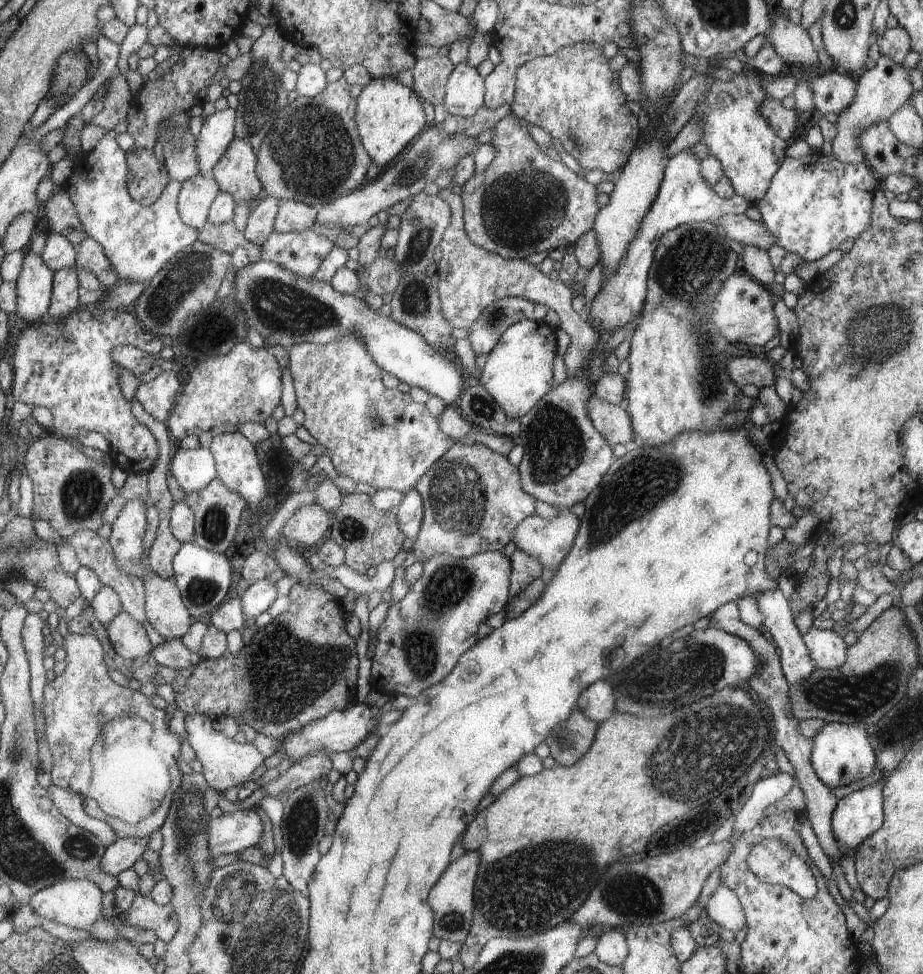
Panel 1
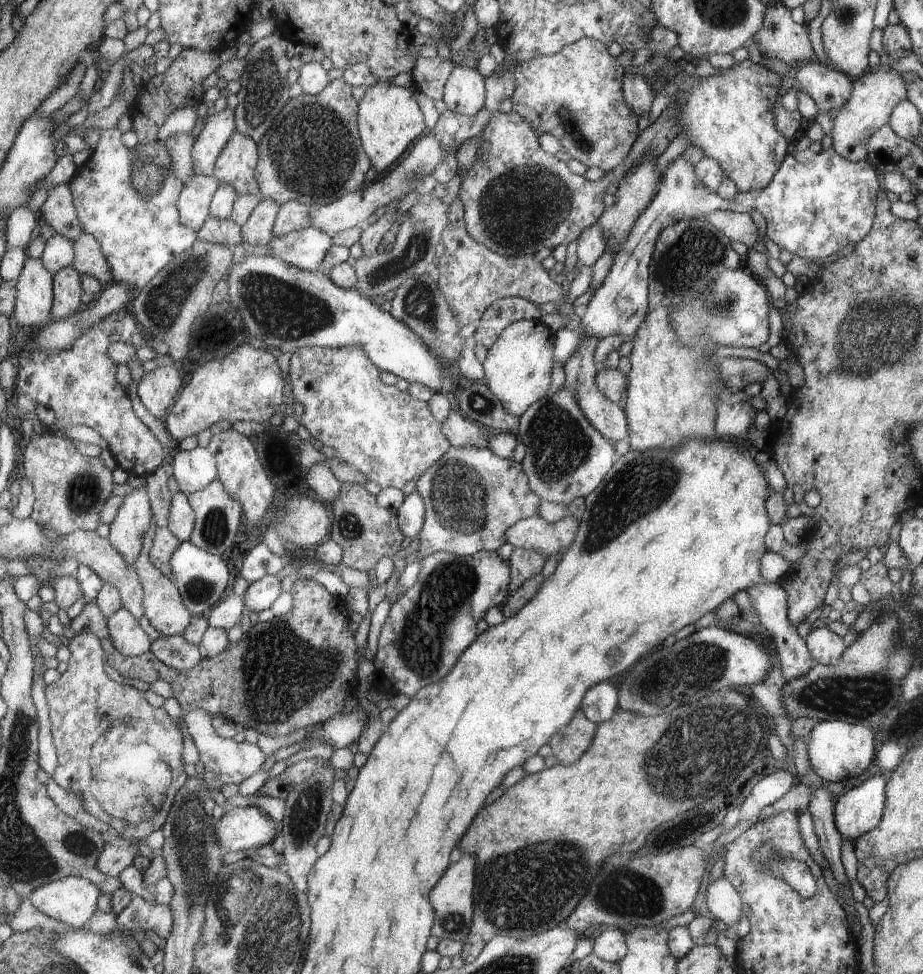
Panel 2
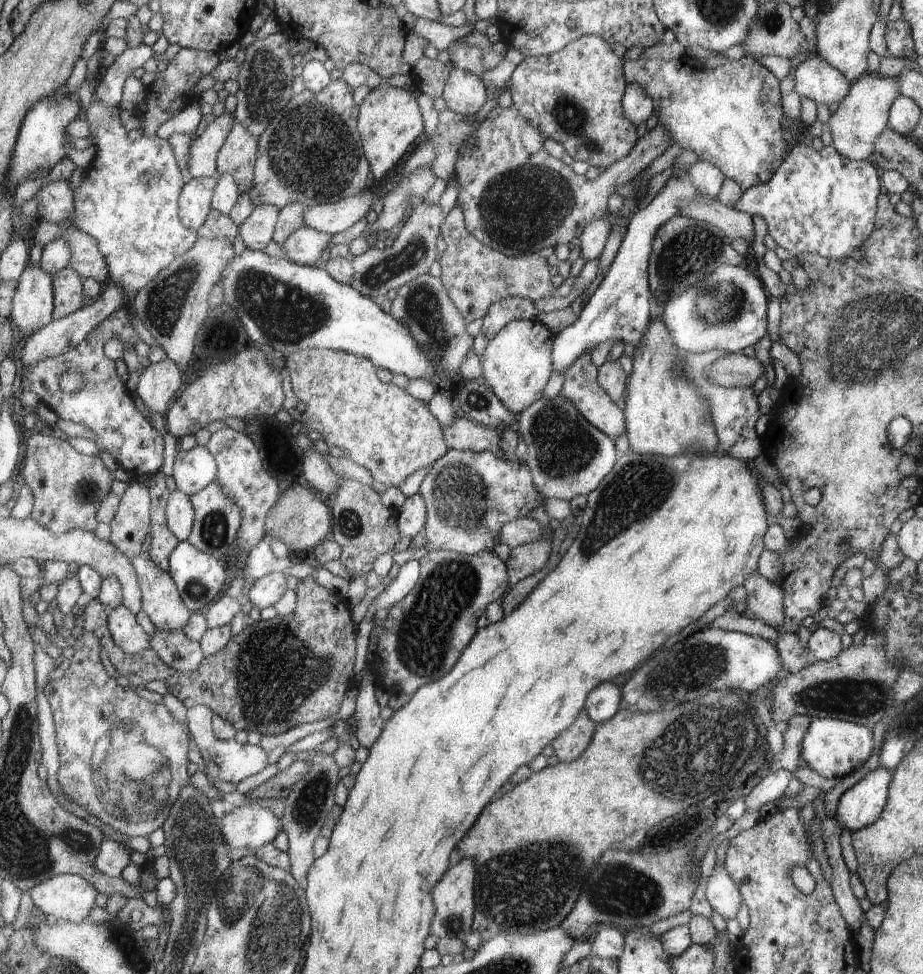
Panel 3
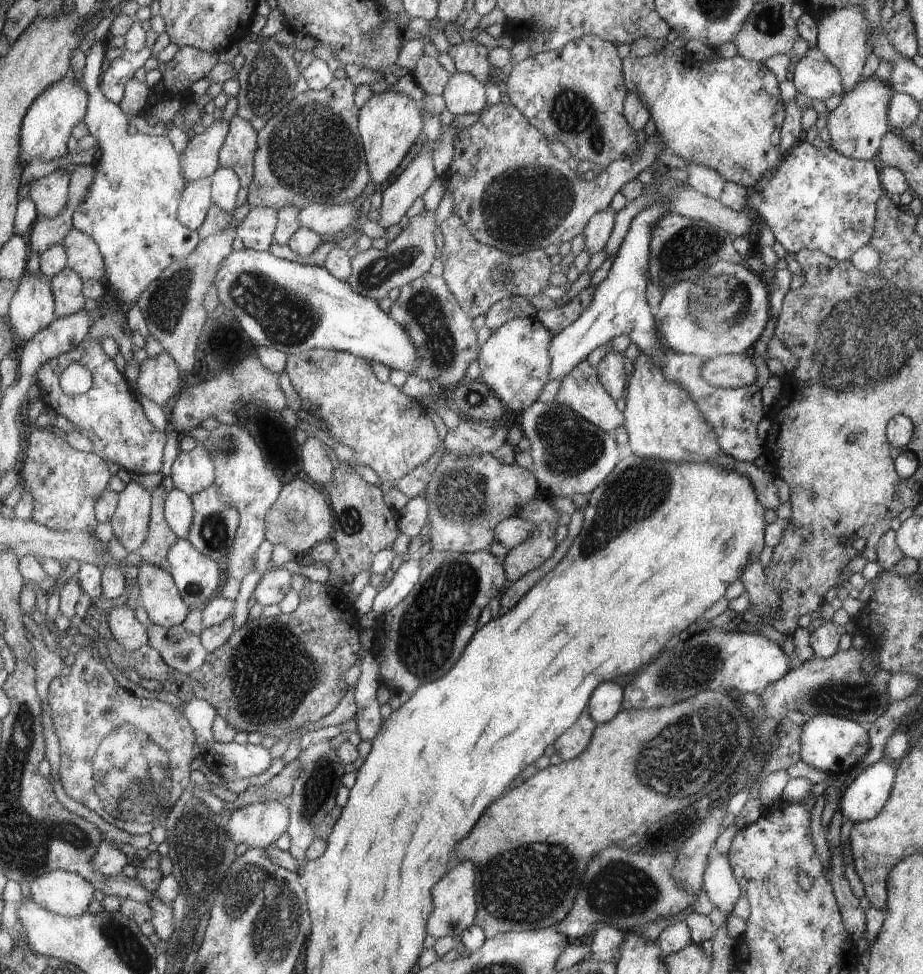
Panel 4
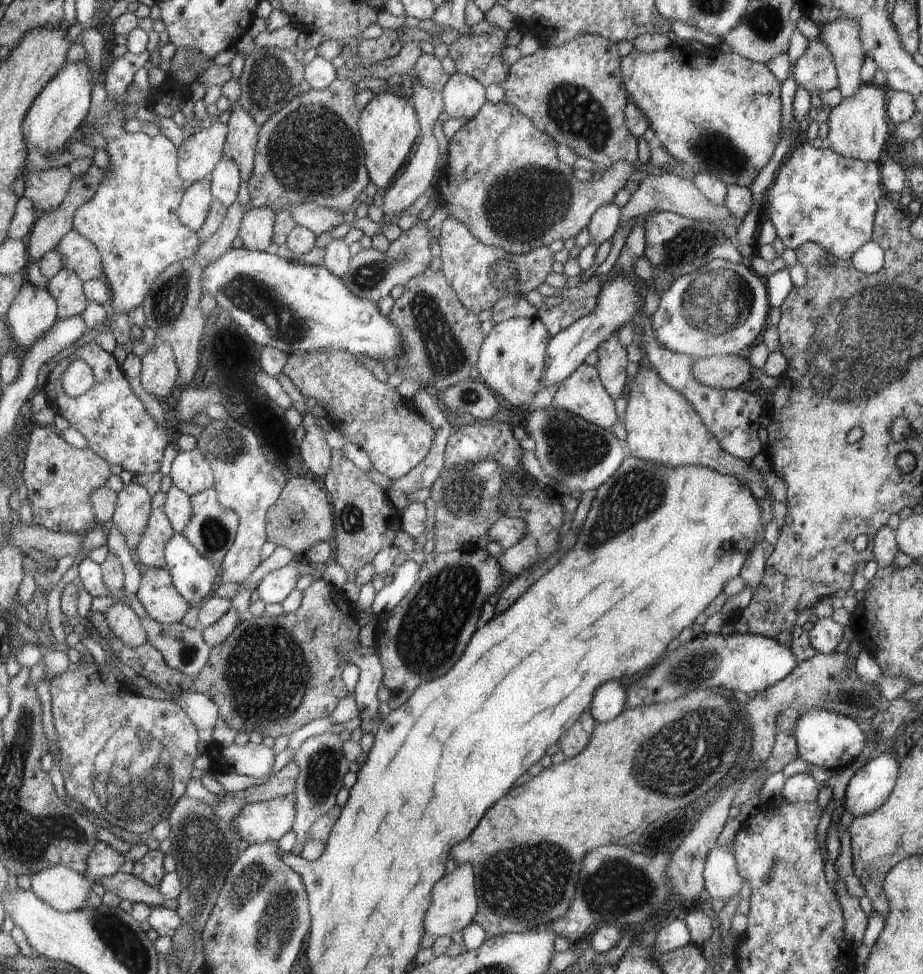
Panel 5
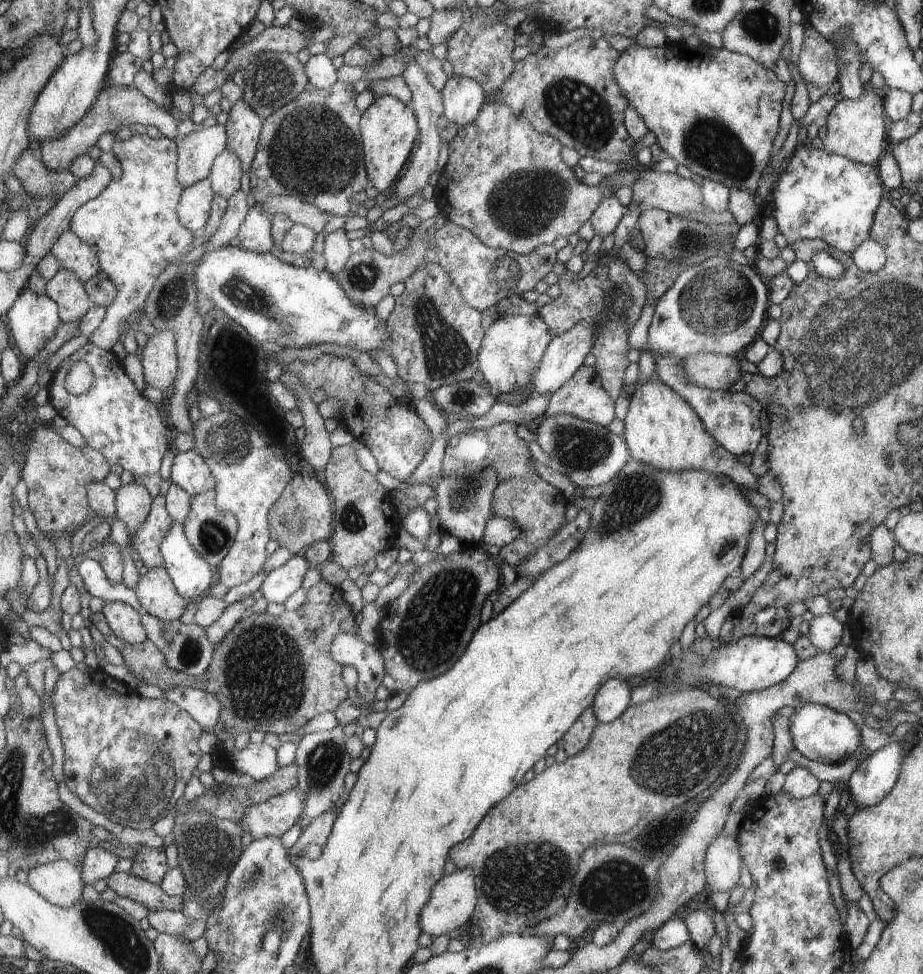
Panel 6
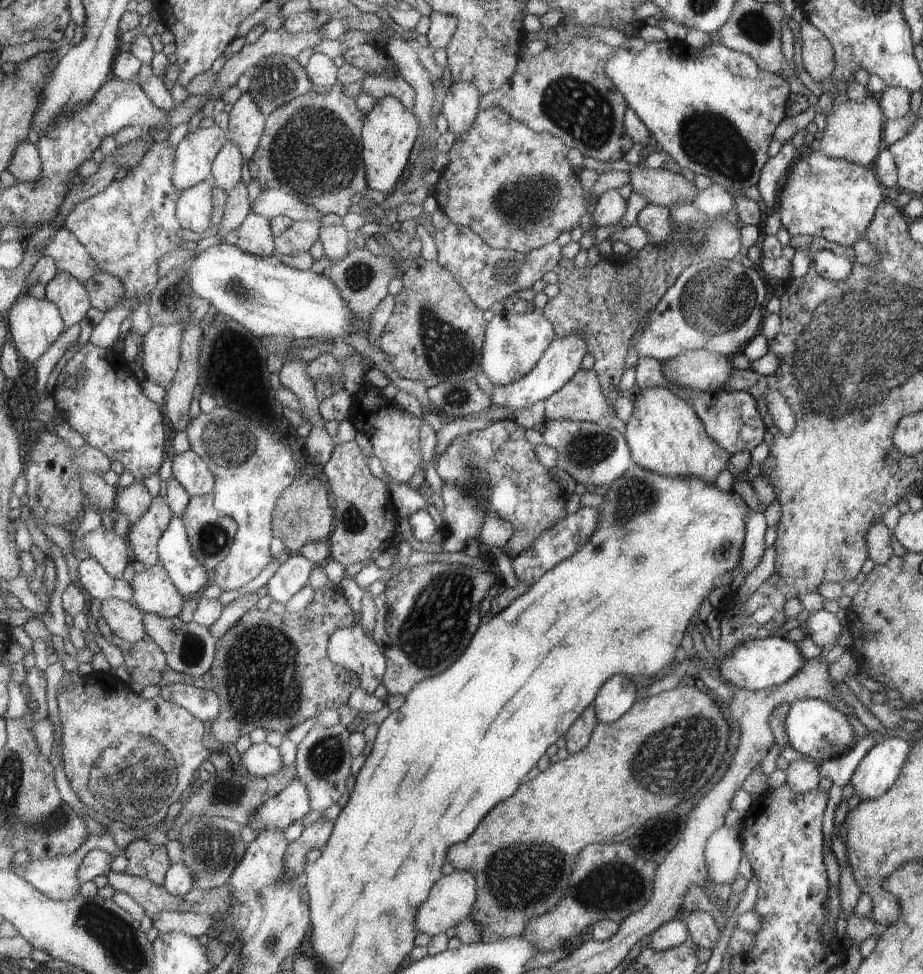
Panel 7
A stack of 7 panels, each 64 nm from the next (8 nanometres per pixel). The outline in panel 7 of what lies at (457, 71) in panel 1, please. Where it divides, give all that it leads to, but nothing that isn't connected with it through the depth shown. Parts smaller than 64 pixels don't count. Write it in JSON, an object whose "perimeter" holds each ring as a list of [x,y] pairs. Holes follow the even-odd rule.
{"perimeter":[[[453,82],[447,89],[442,110],[450,132],[462,136],[476,122],[481,111],[481,92],[468,82]]]}

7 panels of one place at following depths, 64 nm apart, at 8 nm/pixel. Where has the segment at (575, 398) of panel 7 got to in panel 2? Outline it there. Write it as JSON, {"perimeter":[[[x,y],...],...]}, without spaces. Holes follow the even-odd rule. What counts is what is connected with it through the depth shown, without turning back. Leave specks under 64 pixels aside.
{"perimeter":[[[586,337],[585,342],[573,354],[568,362],[563,364],[565,370],[565,386],[571,388],[577,393],[577,399],[580,401],[581,408],[584,410],[585,416],[593,423],[593,427],[602,433],[614,444],[618,440],[627,440],[629,436],[629,423],[625,410],[623,410],[614,401],[611,401],[597,387],[597,371],[600,370],[598,364],[594,363],[594,351],[599,338]]]}

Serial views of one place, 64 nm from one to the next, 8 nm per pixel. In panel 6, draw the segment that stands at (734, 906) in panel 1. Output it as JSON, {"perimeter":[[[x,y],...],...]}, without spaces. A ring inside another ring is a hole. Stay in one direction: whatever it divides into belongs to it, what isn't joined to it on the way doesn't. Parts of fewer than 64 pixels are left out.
{"perimeter":[[[720,834],[707,848],[705,879],[707,893],[730,892],[740,883],[742,870],[739,844],[736,836]]]}

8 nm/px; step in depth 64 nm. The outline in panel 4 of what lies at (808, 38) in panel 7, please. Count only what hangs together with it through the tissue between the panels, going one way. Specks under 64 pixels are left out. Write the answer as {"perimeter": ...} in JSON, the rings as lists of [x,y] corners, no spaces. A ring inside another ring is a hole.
{"perimeter":[[[818,47],[807,50],[804,57],[797,58],[790,76],[798,93],[808,101],[826,100],[830,96],[846,94],[841,73]]]}

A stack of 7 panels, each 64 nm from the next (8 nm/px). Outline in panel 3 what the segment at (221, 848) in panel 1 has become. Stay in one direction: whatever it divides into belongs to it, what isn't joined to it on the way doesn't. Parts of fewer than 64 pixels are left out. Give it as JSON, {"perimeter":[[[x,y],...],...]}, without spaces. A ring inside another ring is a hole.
{"perimeter":[[[248,804],[223,816],[222,832],[230,850],[247,848],[251,852],[272,843],[283,824],[271,810]]]}

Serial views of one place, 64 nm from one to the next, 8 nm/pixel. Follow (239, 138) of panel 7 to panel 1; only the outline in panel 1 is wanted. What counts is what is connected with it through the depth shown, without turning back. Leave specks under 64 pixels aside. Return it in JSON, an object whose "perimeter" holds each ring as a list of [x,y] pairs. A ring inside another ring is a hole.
{"perimeter":[[[235,137],[211,170],[210,176],[220,185],[220,192],[232,195],[236,204],[242,201],[255,202],[263,189],[256,165],[257,154],[252,145]]]}

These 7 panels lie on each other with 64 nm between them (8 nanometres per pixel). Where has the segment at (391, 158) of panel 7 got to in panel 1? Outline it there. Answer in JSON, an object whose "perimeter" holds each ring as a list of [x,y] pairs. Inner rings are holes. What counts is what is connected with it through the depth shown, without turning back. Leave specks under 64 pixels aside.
{"perimeter":[[[397,77],[372,79],[358,96],[358,128],[362,128],[362,140],[366,140],[370,156],[374,157],[377,169],[381,169],[426,128],[422,102],[416,92],[410,92],[410,87],[400,83]]]}

